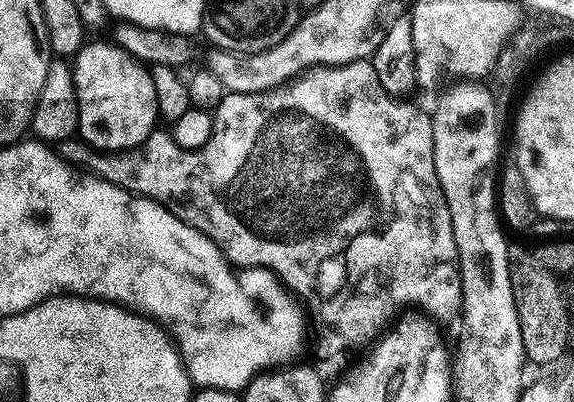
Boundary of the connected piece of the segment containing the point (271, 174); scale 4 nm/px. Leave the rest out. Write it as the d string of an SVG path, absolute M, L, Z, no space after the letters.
M364 59L334 67L315 67L296 76L289 83L277 88L269 88L264 92L227 91L212 112L214 117L212 138L208 138L208 142L204 142L204 146L196 150L181 148L169 131L155 130L140 147L132 148L129 152L99 152L81 138L57 141L56 151L61 160L67 160L75 168L89 170L100 179L112 182L134 193L135 196L146 196L149 200L164 205L173 216L179 216L187 224L197 225L219 246L225 245L226 236L237 234L238 212L234 208L243 208L247 218L250 219L250 236L258 240L254 244L253 263L258 266L269 265L271 263L270 252L275 252L278 256L291 256L294 259L294 276L284 280L285 287L301 301L306 312L310 311L310 320L314 323L314 336L318 339L319 354L334 356L341 348L350 348L353 344L364 343L365 345L383 327L382 315L389 308L396 307L397 304L417 306L434 318L439 318L438 316L457 317L462 306L462 279L458 273L456 238L452 234L452 218L448 214L448 202L436 178L436 166L434 165L434 138L432 136L434 121L429 111L421 112L416 105L409 104L408 101L409 99L406 98L390 96L388 90L380 86L380 78L369 59Z

